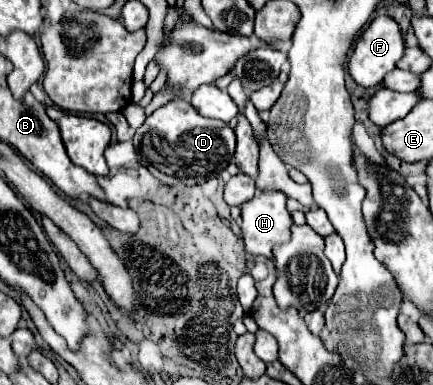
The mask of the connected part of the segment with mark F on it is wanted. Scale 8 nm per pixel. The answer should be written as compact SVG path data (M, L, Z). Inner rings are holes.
M377 16L375 20L371 20L371 24L359 34L355 48L353 48L353 56L347 64L349 74L353 76L353 80L363 86L363 88L373 88L379 86L385 78L385 74L389 74L391 70L395 70L397 62L403 58L403 36L401 30L397 26L397 22L389 16Z

